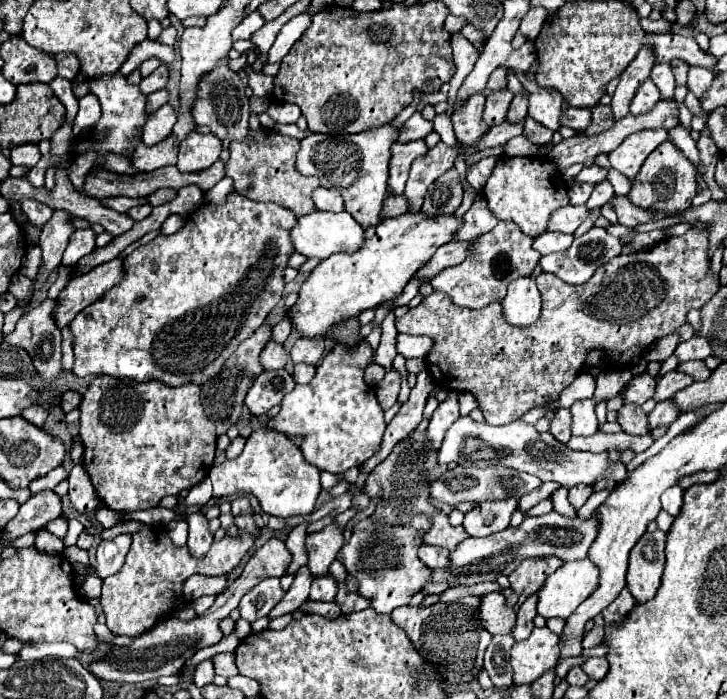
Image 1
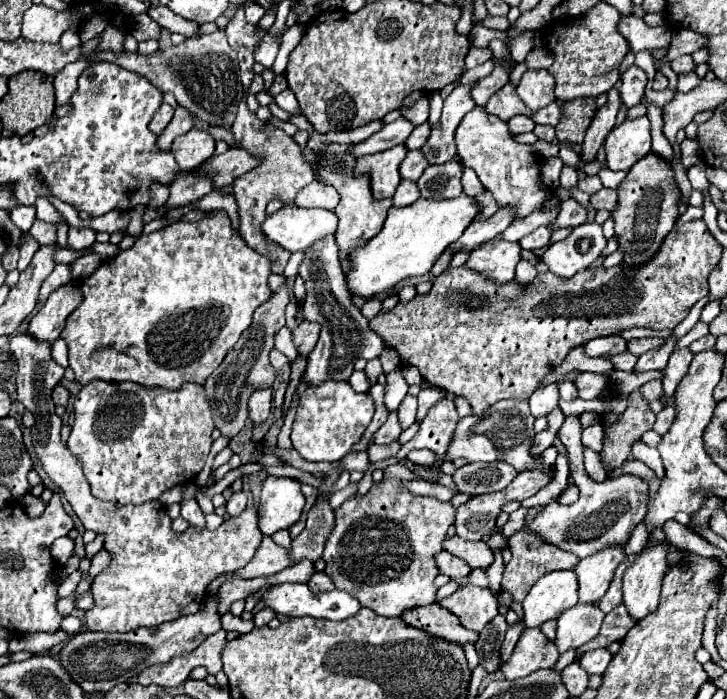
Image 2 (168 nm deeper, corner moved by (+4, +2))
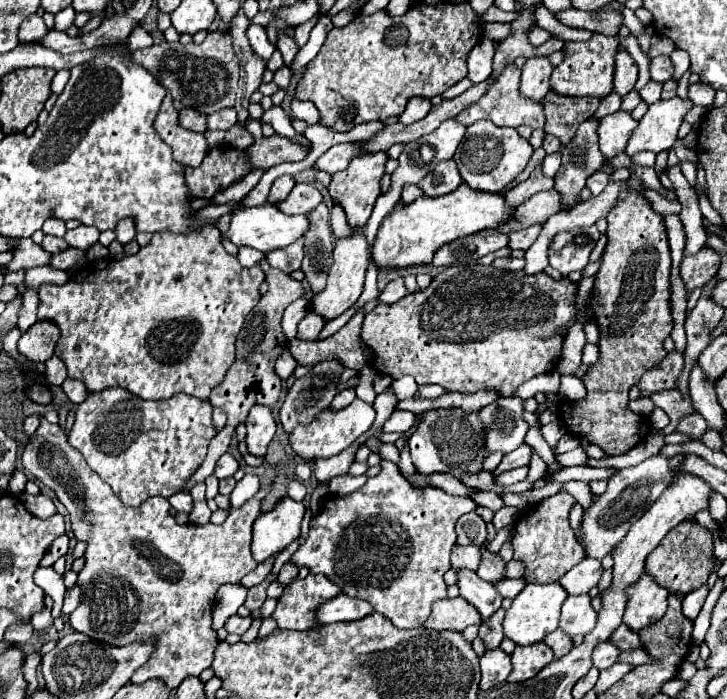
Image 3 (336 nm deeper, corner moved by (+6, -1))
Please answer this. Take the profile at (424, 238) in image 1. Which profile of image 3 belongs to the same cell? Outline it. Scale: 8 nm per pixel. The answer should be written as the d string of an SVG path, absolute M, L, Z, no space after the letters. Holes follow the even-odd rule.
M460 184L454 192L440 196L440 198L418 198L412 204L406 204L404 208L392 210L376 236L372 258L378 264L378 268L386 270L398 270L398 268L410 268L410 266L424 266L432 262L434 252L456 238L470 236L482 230L498 228L506 224L514 216L514 208L506 206L504 194L488 194L472 190L468 184Z

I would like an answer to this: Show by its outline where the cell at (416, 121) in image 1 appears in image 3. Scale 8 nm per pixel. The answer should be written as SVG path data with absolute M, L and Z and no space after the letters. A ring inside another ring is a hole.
M358 142L336 144L336 146L332 146L328 152L324 152L324 154L316 160L314 168L316 168L316 170L324 170L324 172L328 172L328 174L334 174L334 172L338 172L338 170L346 170L346 166L348 166L348 162L352 160L352 156L358 156L358 154L360 154Z

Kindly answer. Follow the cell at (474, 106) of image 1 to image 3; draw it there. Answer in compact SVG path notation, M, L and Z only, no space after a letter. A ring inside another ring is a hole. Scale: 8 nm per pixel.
M480 120L466 128L464 140L454 154L462 180L474 188L484 192L502 192L530 162L534 148L526 138L522 138L514 128L500 128L492 122Z

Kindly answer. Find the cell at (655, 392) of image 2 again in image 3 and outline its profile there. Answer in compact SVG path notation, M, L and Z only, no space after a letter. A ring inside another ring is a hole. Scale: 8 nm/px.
M662 390L652 394L650 398L658 408L662 408L670 416L670 428L666 428L668 432L676 430L678 420L682 420L682 416L696 412L694 406L690 404L690 398L682 396L682 392L676 392L676 390Z

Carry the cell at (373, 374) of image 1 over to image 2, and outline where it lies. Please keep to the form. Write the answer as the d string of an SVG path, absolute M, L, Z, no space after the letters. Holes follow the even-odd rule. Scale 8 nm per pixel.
M354 371L354 373L350 375L348 383L352 385L352 389L354 389L356 393L368 393L368 389L370 389L370 379L368 379L366 371Z

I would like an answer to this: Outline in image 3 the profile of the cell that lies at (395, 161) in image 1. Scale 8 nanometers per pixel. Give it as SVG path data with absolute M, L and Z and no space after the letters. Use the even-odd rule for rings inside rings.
M376 152L376 154L358 154L354 160L350 160L348 168L342 172L336 172L328 184L328 194L332 198L334 204L340 204L346 212L346 220L350 224L350 228L362 228L368 218L370 212L374 208L376 198L380 196L380 178L384 174L384 164L386 164L388 156L386 152Z

